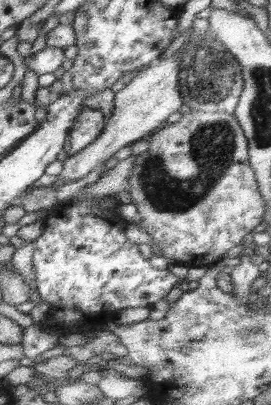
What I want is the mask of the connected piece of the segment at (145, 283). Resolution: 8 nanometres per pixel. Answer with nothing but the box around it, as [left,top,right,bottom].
[34,197,181,333]

